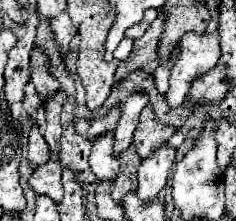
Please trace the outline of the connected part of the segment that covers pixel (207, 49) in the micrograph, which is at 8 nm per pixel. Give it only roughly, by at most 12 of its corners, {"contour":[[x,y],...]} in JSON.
{"contour":[[186,33],[170,69],[166,103],[184,103],[192,81],[216,67],[216,33]]}

